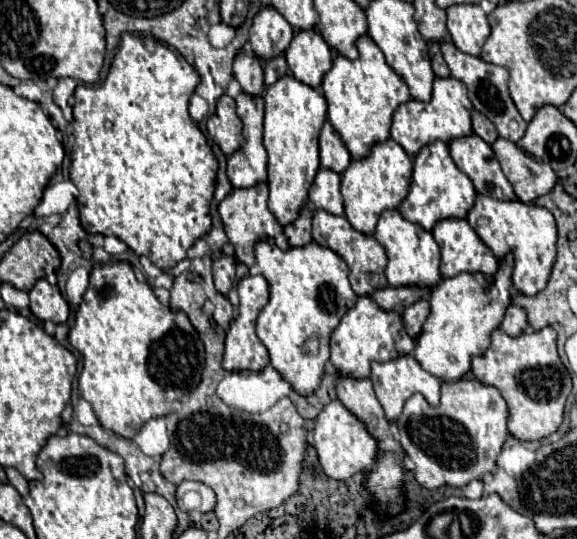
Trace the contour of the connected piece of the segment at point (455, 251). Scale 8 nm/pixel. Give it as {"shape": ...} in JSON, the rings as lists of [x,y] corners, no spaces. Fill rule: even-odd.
{"shape":[[[444,218],[436,222],[432,234],[442,250],[442,278],[460,272],[484,272],[488,276],[496,272],[498,258],[464,218]]]}

